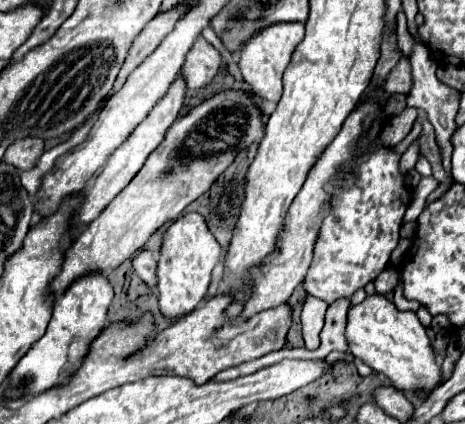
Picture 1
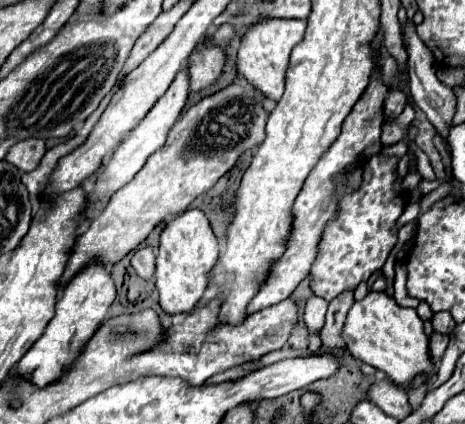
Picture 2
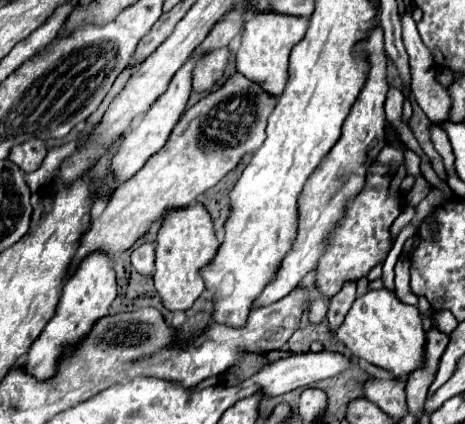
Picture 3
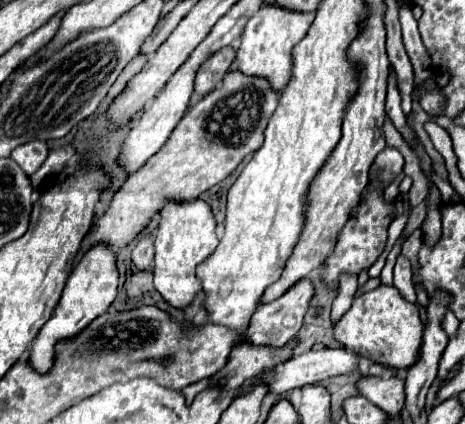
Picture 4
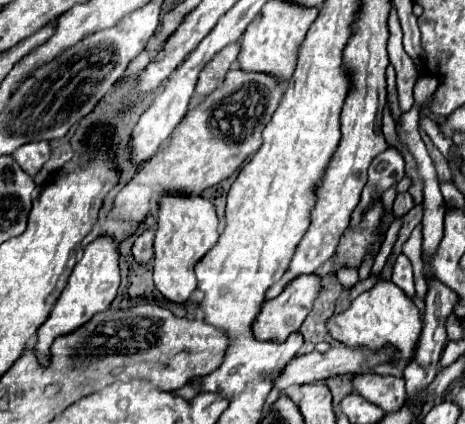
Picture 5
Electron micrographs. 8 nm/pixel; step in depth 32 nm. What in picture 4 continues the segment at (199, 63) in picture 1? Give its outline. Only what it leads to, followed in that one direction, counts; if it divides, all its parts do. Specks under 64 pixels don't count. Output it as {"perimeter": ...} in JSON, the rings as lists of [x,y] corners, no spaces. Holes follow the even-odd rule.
{"perimeter":[[[226,46],[220,52],[216,52],[216,56],[212,56],[212,60],[208,60],[208,64],[204,64],[204,68],[200,68],[200,72],[196,74],[194,90],[202,96],[210,94],[222,82],[234,58],[236,58],[236,50],[232,46]]]}

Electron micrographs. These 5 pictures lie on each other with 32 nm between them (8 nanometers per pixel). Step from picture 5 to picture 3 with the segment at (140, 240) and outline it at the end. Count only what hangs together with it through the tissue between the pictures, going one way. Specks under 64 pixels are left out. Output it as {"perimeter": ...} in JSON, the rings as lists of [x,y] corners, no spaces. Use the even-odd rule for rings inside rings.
{"perimeter":[[[140,242],[132,252],[132,264],[140,274],[154,272],[154,242]]]}

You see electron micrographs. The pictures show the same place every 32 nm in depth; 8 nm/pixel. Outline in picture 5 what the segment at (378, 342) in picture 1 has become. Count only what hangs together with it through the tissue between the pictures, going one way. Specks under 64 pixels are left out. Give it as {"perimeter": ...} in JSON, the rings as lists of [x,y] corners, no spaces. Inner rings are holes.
{"perimeter":[[[378,278],[374,288],[368,292],[362,292],[356,300],[350,302],[350,306],[342,312],[336,312],[326,322],[328,334],[338,340],[346,342],[346,346],[356,344],[370,344],[374,348],[382,348],[384,344],[392,344],[394,348],[400,348],[402,362],[412,356],[412,348],[416,346],[416,340],[420,336],[420,310],[414,306],[412,300],[408,300],[406,292],[398,288],[392,280]]]}

